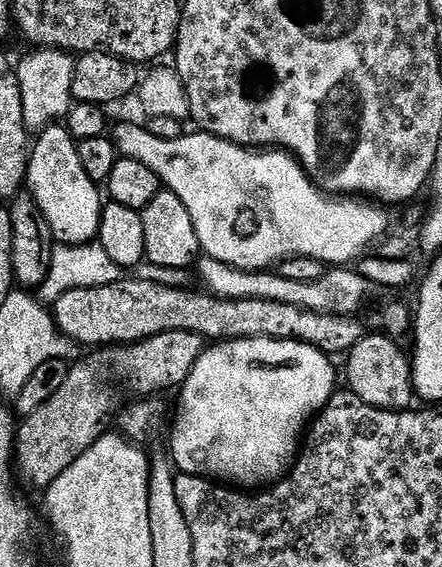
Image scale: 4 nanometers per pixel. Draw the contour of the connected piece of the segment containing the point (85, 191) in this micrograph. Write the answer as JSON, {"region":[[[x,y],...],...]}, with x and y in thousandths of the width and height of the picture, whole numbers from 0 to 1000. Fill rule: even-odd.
{"region":[[[120,219],[79,245],[63,273],[59,335],[95,367],[95,381],[113,395],[129,429],[163,434],[206,429],[226,409],[229,330],[186,296],[176,282],[176,250],[152,220]]]}

